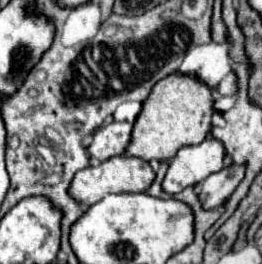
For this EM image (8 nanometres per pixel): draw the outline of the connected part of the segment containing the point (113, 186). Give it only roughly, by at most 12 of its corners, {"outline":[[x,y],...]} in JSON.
{"outline":[[115,156],[75,174],[81,206],[105,194],[145,192],[155,174],[141,158]]}

